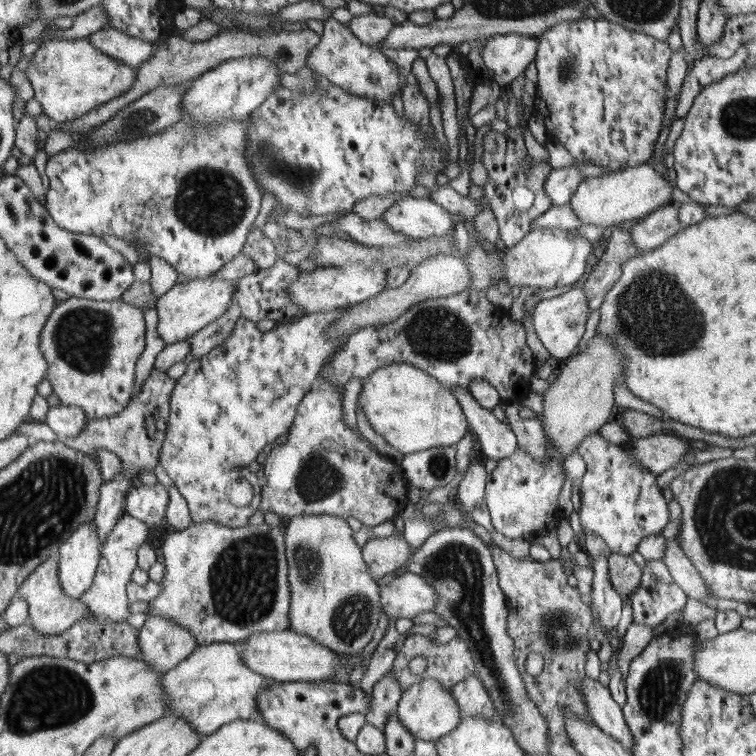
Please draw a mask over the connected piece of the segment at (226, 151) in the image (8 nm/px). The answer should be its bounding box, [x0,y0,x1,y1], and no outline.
[45,118,264,279]

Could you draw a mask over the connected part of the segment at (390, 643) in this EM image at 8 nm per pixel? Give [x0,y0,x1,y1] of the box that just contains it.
[359,619,406,696]

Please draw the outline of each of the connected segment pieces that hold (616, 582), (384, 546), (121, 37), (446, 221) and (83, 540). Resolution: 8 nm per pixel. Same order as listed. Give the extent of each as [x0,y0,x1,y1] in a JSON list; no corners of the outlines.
[[607,553,642,597],[362,534,414,582],[88,27,156,67],[380,197,456,240],[58,519,101,599]]

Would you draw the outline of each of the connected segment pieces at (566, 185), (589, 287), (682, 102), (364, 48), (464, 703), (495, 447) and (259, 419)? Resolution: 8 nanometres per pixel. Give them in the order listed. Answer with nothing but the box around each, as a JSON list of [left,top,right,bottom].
[[544,163,584,205],[584,223,643,312],[677,45,748,119],[306,16,404,104],[451,674,496,720],[453,388,516,461],[159,305,352,528]]

